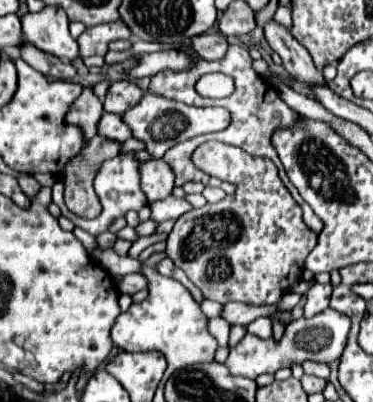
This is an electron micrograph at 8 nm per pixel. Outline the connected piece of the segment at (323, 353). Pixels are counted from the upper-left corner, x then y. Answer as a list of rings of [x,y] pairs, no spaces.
[[[331,308],[323,310],[321,314],[313,318],[299,318],[287,324],[283,338],[281,340],[261,340],[259,336],[249,336],[251,340],[241,340],[237,346],[229,350],[229,358],[225,366],[233,376],[243,376],[255,380],[261,374],[275,374],[281,368],[291,368],[293,364],[303,364],[305,360],[311,362],[321,362],[321,364],[331,364],[341,358],[341,352],[347,342],[347,332],[349,332],[349,318],[343,316],[341,312],[335,312]]]

